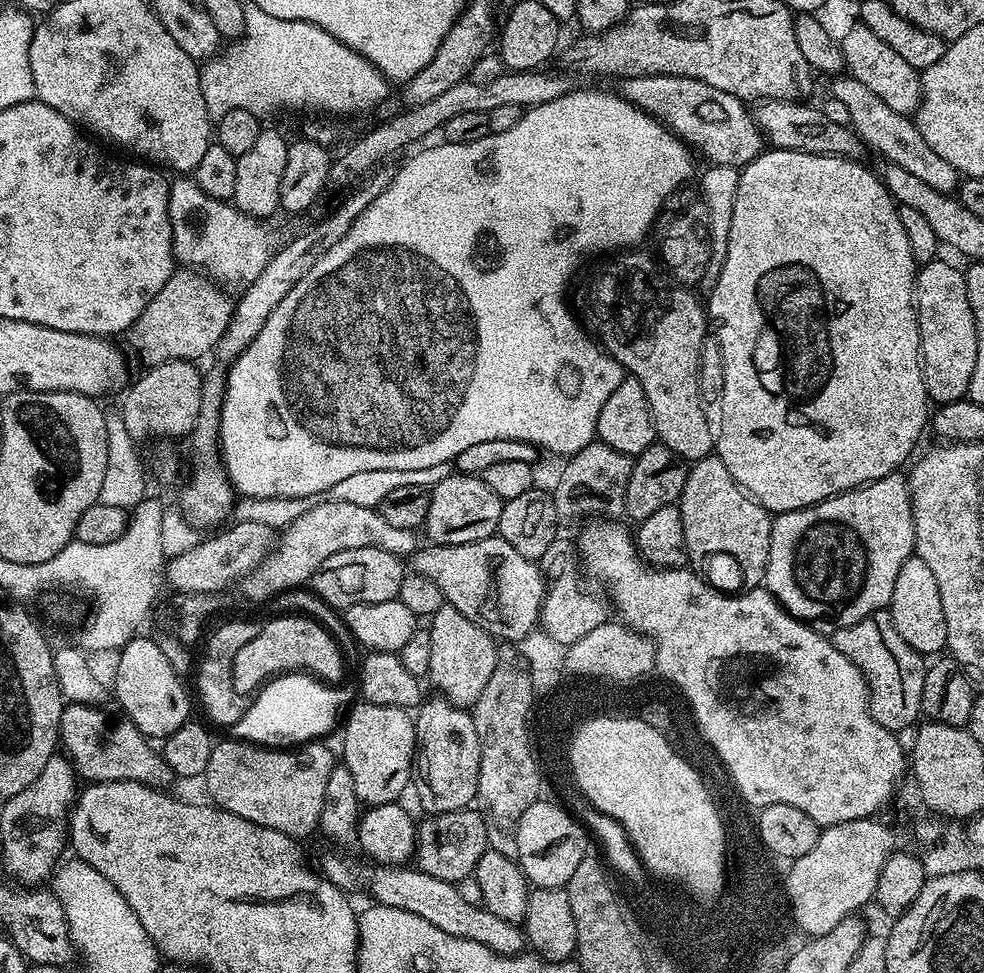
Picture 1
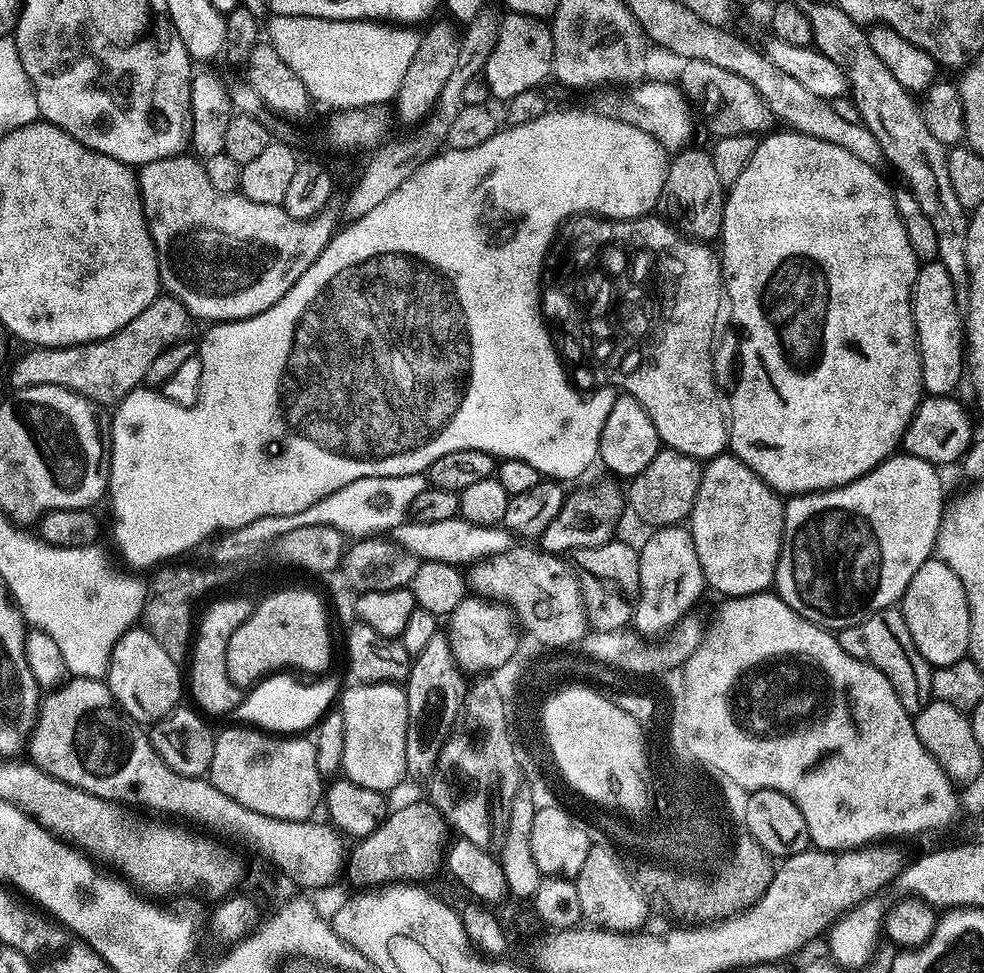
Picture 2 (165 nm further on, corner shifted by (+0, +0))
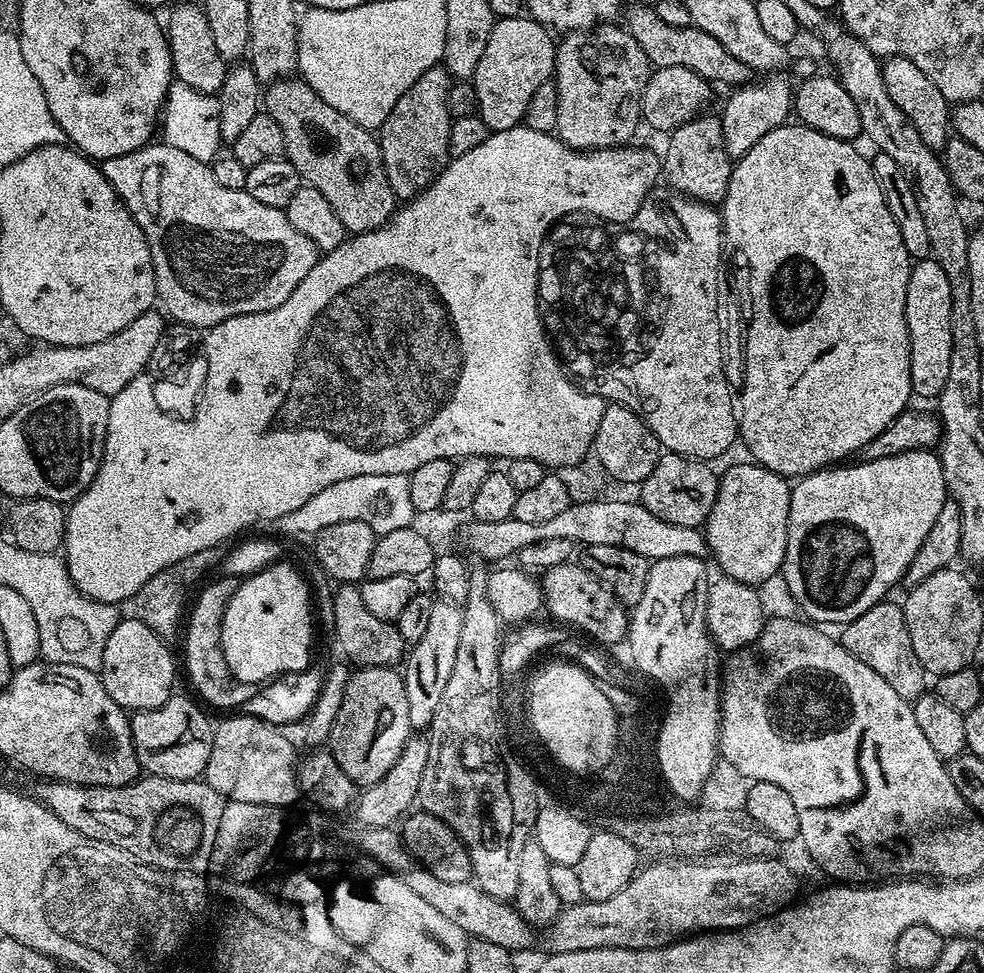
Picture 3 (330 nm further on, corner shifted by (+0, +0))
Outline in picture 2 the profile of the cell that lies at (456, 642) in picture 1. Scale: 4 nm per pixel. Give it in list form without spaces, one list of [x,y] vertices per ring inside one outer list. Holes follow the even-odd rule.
[[[468,594],[447,617],[446,635],[461,672],[489,674],[509,657],[513,641],[518,637],[518,624],[511,608],[499,602],[485,600],[475,594]]]

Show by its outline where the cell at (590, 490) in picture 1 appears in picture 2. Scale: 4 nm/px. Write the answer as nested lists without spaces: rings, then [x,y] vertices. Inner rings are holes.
[[[592,484],[577,492],[569,491],[562,510],[558,510],[558,518],[554,518],[554,522],[550,522],[540,535],[539,547],[545,552],[567,554],[579,548],[597,548],[607,544],[617,535],[616,523],[623,512],[626,512],[625,493],[621,489],[619,492],[612,484]]]

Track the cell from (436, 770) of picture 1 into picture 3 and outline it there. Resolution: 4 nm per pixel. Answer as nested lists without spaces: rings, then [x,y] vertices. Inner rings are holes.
[[[437,599],[433,603],[423,637],[418,638],[418,642],[407,649],[402,675],[406,686],[406,706],[410,710],[410,726],[413,730],[427,729],[442,702],[446,682],[450,682],[450,673],[454,670],[454,661],[458,655],[458,637],[462,635],[463,617],[461,605]]]

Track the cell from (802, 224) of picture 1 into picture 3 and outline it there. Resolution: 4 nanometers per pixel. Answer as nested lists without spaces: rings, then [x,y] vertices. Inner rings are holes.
[[[789,122],[781,128],[770,130],[770,134],[766,134],[766,138],[762,138],[754,146],[754,150],[750,150],[741,160],[735,161],[732,169],[732,177],[728,183],[728,197],[724,199],[722,205],[722,232],[732,232],[732,240],[736,240],[736,244],[740,244],[740,248],[744,248],[744,252],[748,252],[748,260],[752,260],[752,300],[756,300],[756,320],[751,320],[746,325],[748,333],[744,336],[744,393],[738,396],[738,436],[748,447],[748,452],[753,461],[769,468],[770,471],[776,472],[785,478],[803,478],[811,476],[814,472],[819,472],[825,468],[831,468],[839,465],[847,456],[855,457],[860,449],[866,446],[866,442],[870,442],[870,438],[878,438],[880,429],[888,425],[888,421],[898,418],[898,414],[902,414],[908,407],[908,400],[913,399],[912,383],[910,382],[910,334],[906,324],[906,282],[910,282],[910,270],[913,261],[909,259],[906,245],[902,243],[902,234],[898,234],[898,222],[894,222],[894,214],[888,212],[886,206],[886,198],[882,198],[882,190],[878,186],[878,182],[874,180],[874,170],[872,169],[869,157],[863,156],[856,149],[855,143],[847,140],[839,140],[830,134],[822,134],[818,130],[808,128],[805,124],[799,122]]]

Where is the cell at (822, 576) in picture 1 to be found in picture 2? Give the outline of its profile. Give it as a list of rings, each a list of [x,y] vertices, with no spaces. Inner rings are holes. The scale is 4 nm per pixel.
[[[893,454],[883,460],[874,470],[870,470],[864,476],[859,476],[854,482],[843,484],[840,488],[830,488],[827,492],[810,492],[802,496],[791,497],[784,506],[784,533],[782,534],[780,557],[776,563],[775,595],[783,598],[795,612],[802,614],[802,618],[829,630],[854,626],[878,610],[899,605],[900,599],[904,597],[906,586],[910,586],[910,578],[914,578],[918,566],[922,566],[922,562],[929,560],[936,547],[936,535],[946,507],[944,484],[936,472],[939,472],[937,465],[926,462],[922,458],[914,458],[907,454]]]

